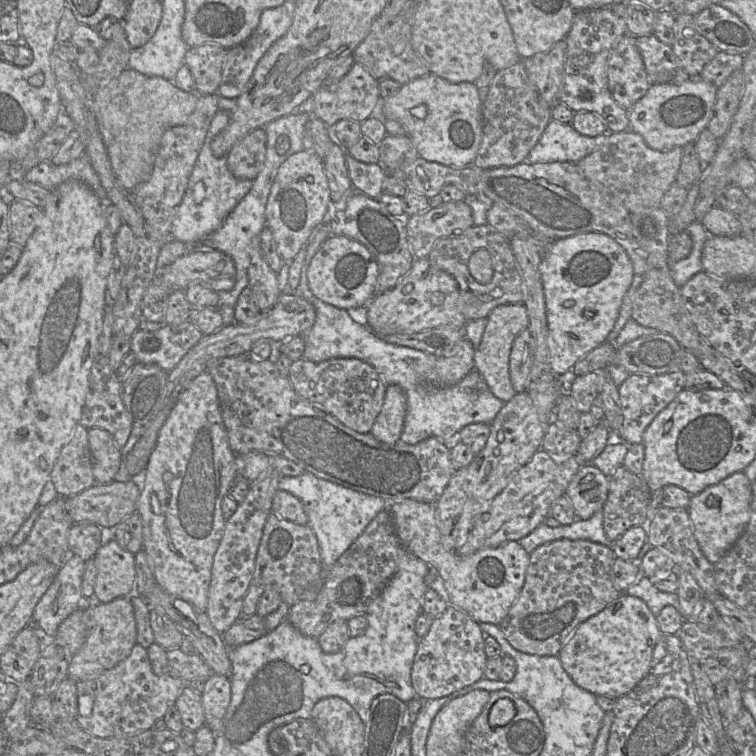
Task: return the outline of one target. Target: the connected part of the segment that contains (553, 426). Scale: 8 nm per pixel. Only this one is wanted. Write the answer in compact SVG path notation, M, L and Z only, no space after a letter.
M552 421L542 441L542 449L547 451L556 463L562 463L575 455L582 438L577 430L565 427L562 423Z

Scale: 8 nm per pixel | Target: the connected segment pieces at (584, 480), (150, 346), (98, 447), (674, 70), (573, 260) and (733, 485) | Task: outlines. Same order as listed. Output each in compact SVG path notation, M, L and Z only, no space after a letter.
M584 464L569 483L567 495L575 509L577 519L587 520L602 510L608 496L609 477L592 464Z
M191 321L149 331L140 328L131 337L131 352L142 364L157 364L170 372L203 337Z
M91 428L88 440L95 483L106 484L118 479L123 455L112 435L105 429Z
M654 34L636 37L636 45L643 59L650 85L681 84L690 79L672 47L661 42Z
M588 232L552 241L544 250L539 271L545 296L549 363L554 374L560 376L571 371L580 358L608 340L635 273L623 247L600 232Z
M743 471L733 473L691 497L688 513L694 534L703 554L712 564L719 562L745 531L750 519L751 501L751 482Z

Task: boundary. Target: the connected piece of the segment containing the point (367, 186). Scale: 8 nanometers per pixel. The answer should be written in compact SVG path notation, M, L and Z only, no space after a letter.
M346 151L345 161L351 183L357 192L378 199L382 192L382 183L387 172L380 164L364 163L356 160Z

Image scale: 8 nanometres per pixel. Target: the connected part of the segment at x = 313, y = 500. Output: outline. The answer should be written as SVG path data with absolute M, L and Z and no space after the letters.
M306 472L296 477L282 477L279 490L293 494L302 502L308 516L308 526L318 541L324 573L333 568L375 516L388 507L382 498L363 494Z

